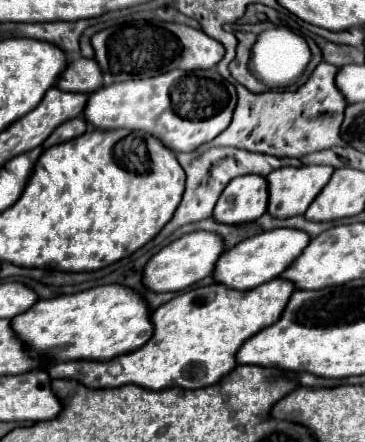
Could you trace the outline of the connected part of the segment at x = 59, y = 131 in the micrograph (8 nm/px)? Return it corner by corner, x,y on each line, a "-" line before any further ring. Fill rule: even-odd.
74,117
72,121
64,121
64,125
58,125
54,131
52,131
52,137
48,137
48,141
44,141
44,149
52,147
52,145
58,145
58,143
64,143
64,141
70,141
78,135
82,135
86,131
86,121
82,117

